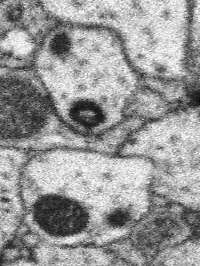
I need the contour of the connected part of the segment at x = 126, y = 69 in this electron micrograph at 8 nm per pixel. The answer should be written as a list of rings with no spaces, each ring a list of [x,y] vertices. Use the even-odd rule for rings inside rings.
[[[59,22],[45,35],[40,49],[35,52],[32,67],[42,80],[54,112],[62,122],[76,132],[88,135],[99,134],[118,125],[126,117],[124,109],[128,107],[129,99],[142,86],[141,75],[128,61],[120,36],[105,27],[71,26]]]

